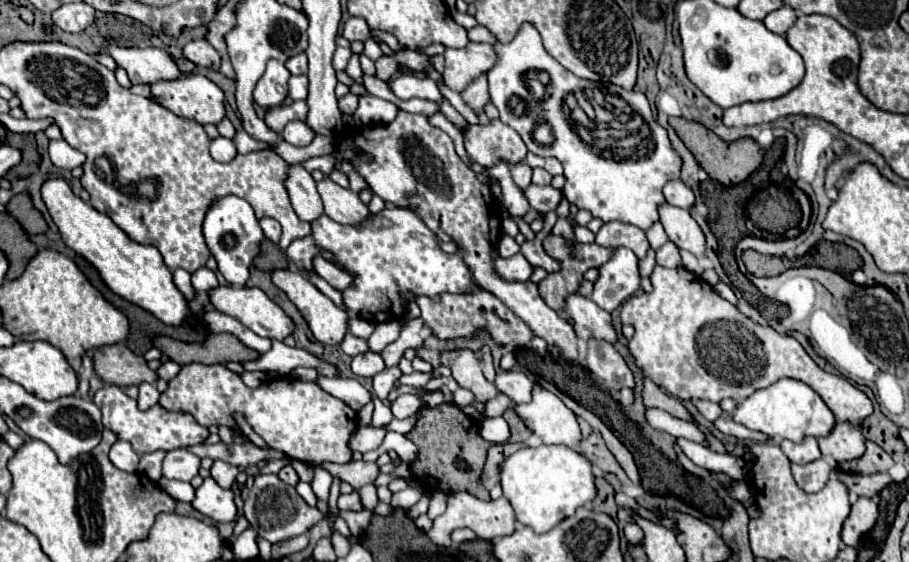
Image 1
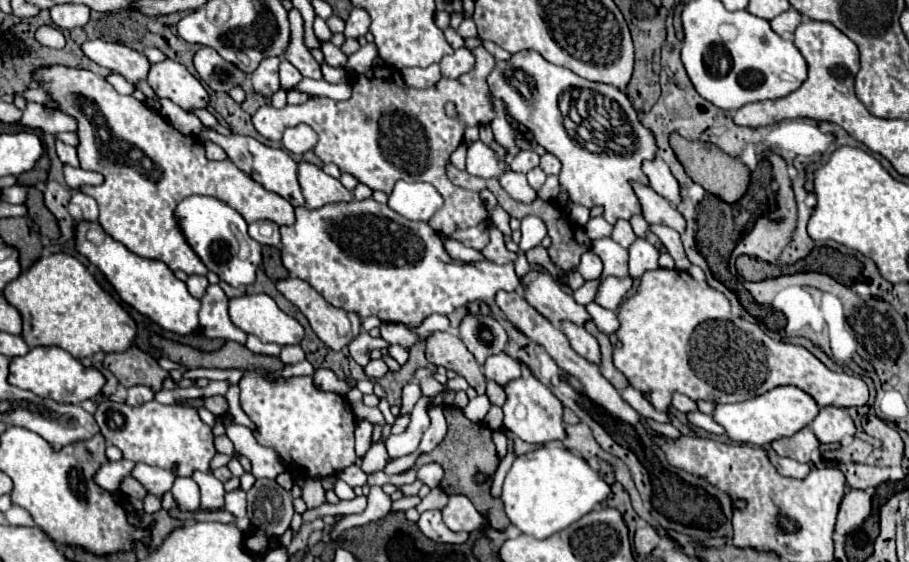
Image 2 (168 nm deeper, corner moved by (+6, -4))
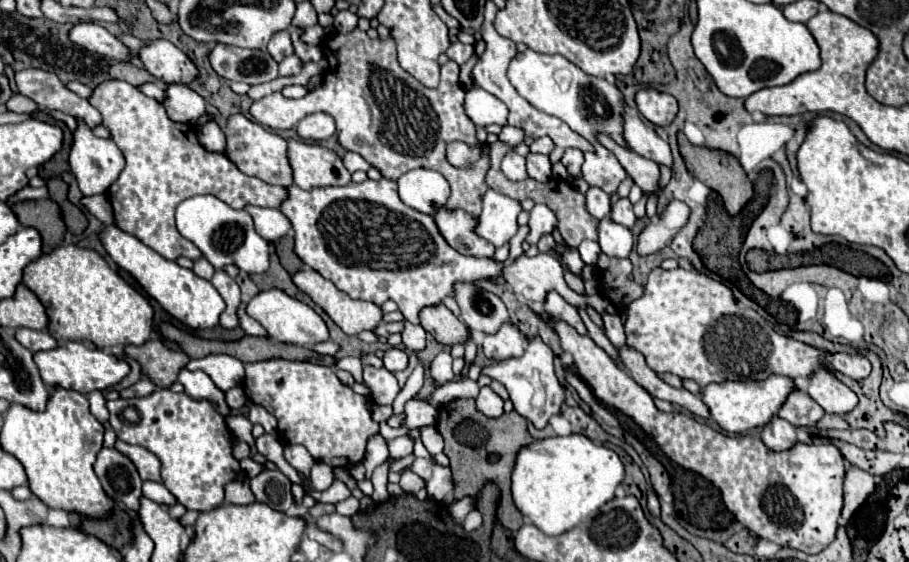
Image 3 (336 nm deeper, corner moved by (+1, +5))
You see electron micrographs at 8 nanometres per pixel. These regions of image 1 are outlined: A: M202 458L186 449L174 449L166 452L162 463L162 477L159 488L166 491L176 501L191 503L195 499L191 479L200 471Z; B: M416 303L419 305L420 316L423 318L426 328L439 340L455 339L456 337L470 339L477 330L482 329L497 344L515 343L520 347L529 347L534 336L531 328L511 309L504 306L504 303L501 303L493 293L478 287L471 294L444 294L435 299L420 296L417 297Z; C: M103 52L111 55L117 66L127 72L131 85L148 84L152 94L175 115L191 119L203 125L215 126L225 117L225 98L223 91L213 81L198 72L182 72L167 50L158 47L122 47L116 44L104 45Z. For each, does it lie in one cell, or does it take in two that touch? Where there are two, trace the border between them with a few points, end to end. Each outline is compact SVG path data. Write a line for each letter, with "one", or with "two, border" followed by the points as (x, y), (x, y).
A: two, border (162, 476), (176, 479), (189, 482)
B: one
C: two, border (185, 73), (180, 77), (170, 80), (158, 80), (150, 86)

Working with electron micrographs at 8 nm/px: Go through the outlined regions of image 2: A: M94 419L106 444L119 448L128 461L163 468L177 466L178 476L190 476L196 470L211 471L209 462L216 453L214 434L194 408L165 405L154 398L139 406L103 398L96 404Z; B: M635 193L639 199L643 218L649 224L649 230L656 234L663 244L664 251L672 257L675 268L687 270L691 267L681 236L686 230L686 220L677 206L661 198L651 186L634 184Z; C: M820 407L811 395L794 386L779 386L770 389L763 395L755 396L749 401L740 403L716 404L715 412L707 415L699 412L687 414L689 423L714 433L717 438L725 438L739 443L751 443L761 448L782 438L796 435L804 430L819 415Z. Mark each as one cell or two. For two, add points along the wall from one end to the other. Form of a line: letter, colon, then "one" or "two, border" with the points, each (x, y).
A: one
B: two, border (650, 223), (654, 222), (670, 226), (681, 235)
C: two, border (712, 415), (724, 429), (725, 437)

